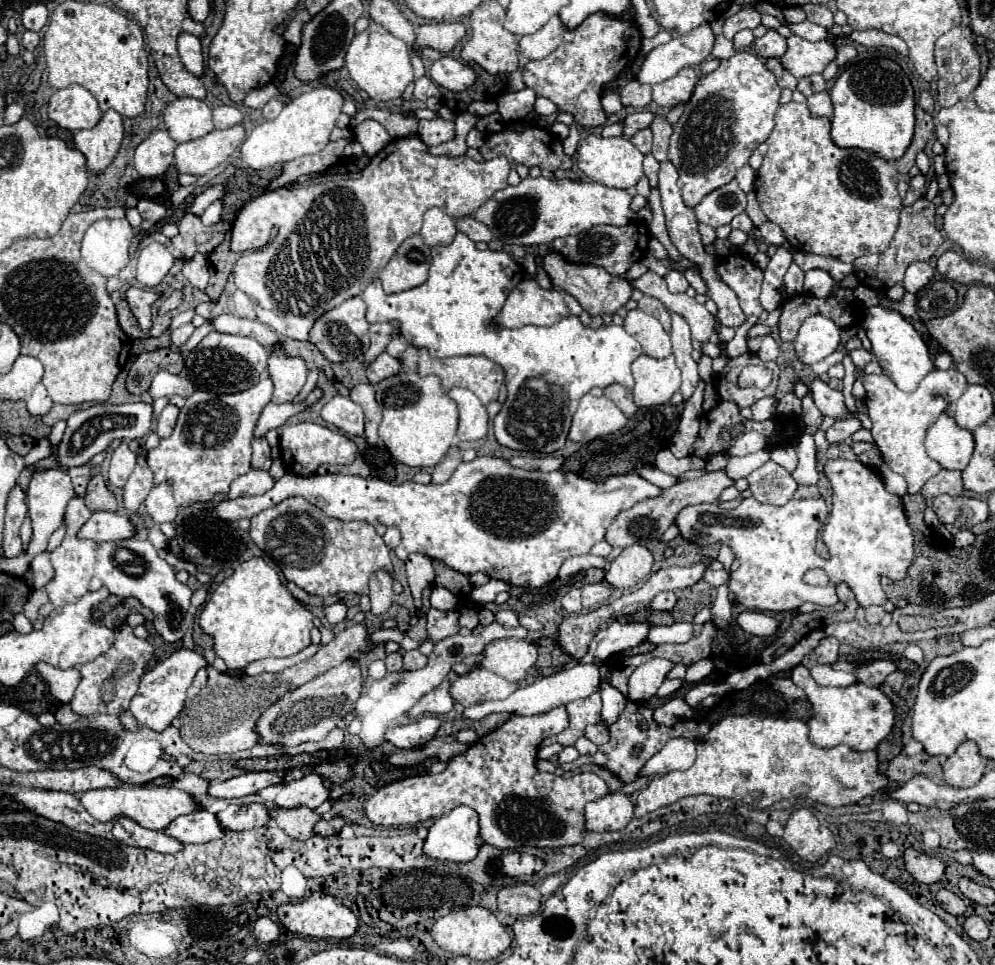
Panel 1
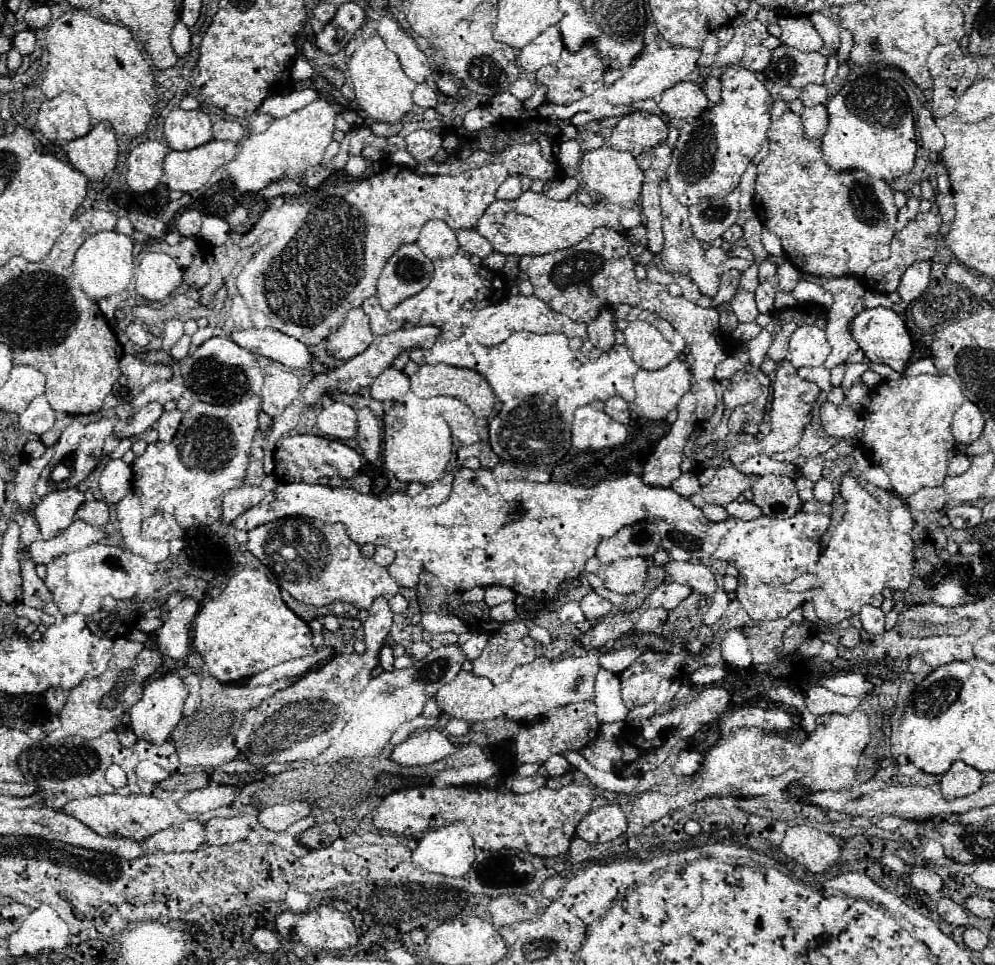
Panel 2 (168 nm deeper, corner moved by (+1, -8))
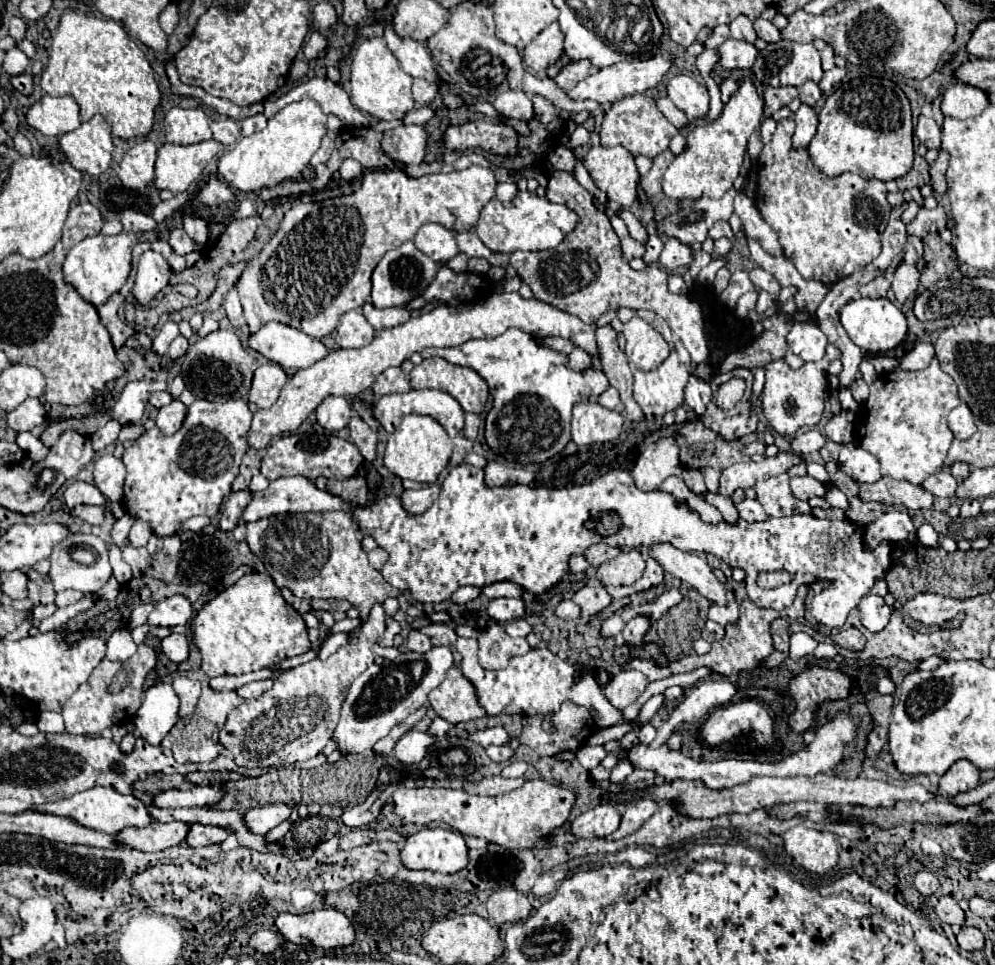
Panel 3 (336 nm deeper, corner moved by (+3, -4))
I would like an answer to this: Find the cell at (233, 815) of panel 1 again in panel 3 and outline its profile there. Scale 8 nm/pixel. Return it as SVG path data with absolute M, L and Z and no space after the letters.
M191 825L189 827L189 835L187 835L187 845L189 847L199 847L199 845L213 845L213 843L221 843L225 837L229 837L231 831L229 829L221 829L221 827L211 827L211 825Z

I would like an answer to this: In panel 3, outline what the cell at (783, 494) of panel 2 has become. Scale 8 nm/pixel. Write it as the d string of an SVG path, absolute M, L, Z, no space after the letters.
M789 475L771 477L765 481L759 481L755 487L759 503L765 507L765 511L771 517L789 517L795 513L809 515L811 507L805 501L799 501L793 497L789 489Z

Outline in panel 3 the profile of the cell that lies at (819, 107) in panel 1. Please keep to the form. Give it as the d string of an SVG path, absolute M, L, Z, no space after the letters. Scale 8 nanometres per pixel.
M801 105L799 111L793 115L795 119L795 133L793 133L793 149L807 147L813 135L817 133L817 113L809 105Z

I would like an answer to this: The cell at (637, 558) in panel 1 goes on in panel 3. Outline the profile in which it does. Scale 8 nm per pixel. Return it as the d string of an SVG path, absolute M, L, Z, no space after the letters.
M629 549L619 553L615 559L605 561L599 565L595 577L603 585L633 585L645 569L645 561L637 549Z

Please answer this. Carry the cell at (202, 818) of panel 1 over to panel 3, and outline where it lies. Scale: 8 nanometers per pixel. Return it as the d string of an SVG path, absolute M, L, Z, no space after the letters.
M181 821L173 823L151 823L149 827L125 827L115 835L119 845L127 845L137 851L163 851L173 845L181 845L187 837L189 825Z

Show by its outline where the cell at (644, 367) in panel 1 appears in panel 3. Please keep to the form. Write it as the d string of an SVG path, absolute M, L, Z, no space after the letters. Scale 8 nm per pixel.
M671 351L671 355L653 371L639 371L635 369L635 385L633 385L633 397L643 409L645 415L663 417L667 411L675 411L683 405L683 389L689 381L689 369L677 359L677 353Z

